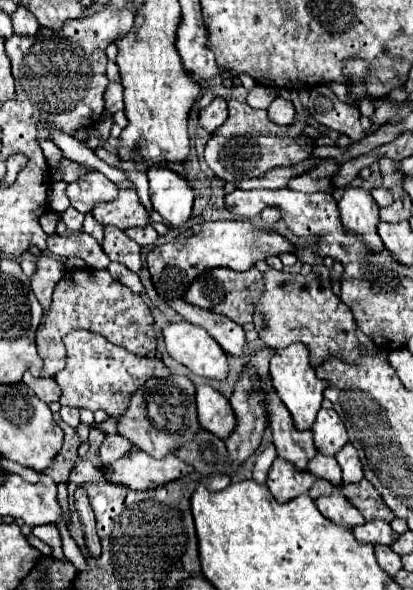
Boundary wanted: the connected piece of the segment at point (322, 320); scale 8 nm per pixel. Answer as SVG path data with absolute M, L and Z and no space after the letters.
M317 265L313 269L313 277L303 277L301 273L277 271L269 267L263 273L265 289L255 301L253 325L263 343L271 349L287 347L295 341L307 345L309 361L313 367L325 361L325 357L345 357L345 361L357 361L357 337L355 337L355 319L349 307L335 297L331 289L329 269L325 265Z

